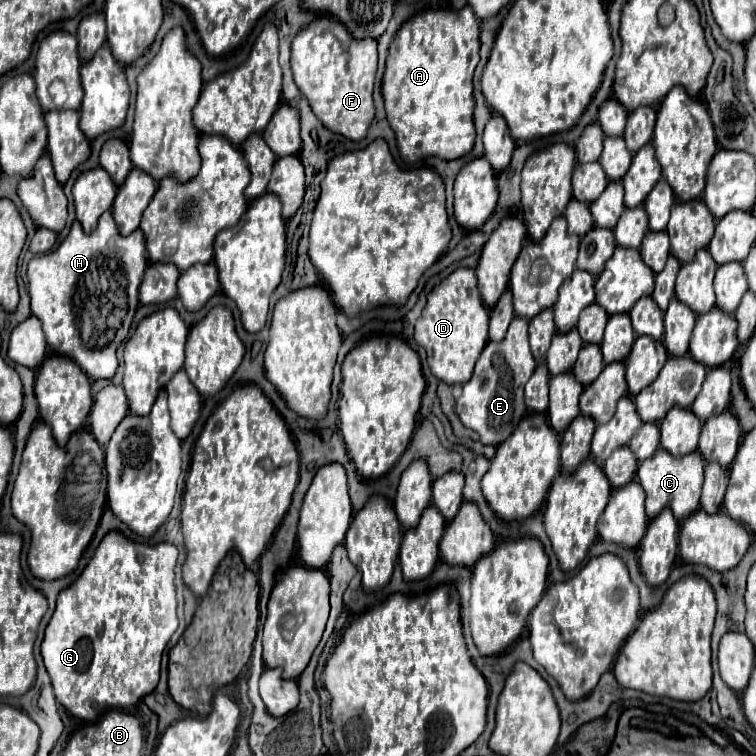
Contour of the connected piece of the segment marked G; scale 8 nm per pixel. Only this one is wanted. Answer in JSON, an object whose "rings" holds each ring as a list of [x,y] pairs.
{"rings":[[[112,530],[108,532],[100,546],[96,548],[94,556],[90,558],[90,562],[86,564],[84,572],[78,576],[78,580],[64,588],[60,594],[58,594],[58,606],[56,606],[56,612],[44,632],[44,642],[42,642],[42,658],[44,658],[44,664],[46,664],[46,670],[50,674],[50,680],[52,680],[52,686],[54,686],[54,694],[56,694],[56,700],[70,712],[74,714],[76,718],[82,718],[82,720],[90,720],[94,722],[102,712],[106,710],[112,710],[112,708],[128,708],[132,704],[136,704],[140,698],[148,696],[156,686],[158,686],[158,680],[160,680],[160,660],[162,660],[162,652],[168,644],[168,640],[172,638],[172,634],[176,632],[178,628],[178,616],[176,616],[176,586],[174,586],[174,568],[178,564],[178,550],[174,544],[170,542],[160,542],[160,544],[154,544],[154,546],[144,546],[144,544],[136,544],[136,542],[130,542],[122,532],[118,530]]]}

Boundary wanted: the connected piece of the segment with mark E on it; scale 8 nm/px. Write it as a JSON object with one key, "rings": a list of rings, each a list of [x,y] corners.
{"rings":[[[516,316],[502,340],[488,342],[474,368],[474,376],[456,392],[456,414],[466,428],[480,434],[484,444],[498,446],[526,414],[524,386],[536,368],[536,360],[526,342],[526,326],[528,320]]]}

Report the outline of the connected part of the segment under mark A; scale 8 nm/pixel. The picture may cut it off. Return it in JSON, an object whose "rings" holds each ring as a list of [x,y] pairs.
{"rings":[[[464,6],[462,10],[426,10],[412,16],[398,32],[390,44],[390,54],[386,60],[386,72],[382,80],[382,96],[386,102],[386,116],[396,134],[400,156],[408,162],[420,160],[424,156],[438,156],[444,160],[454,160],[468,154],[474,146],[474,96],[472,96],[472,76],[478,64],[480,48],[480,22],[474,18],[474,10]]]}

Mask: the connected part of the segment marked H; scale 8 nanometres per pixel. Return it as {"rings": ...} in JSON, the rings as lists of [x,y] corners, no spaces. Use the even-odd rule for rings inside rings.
{"rings":[[[110,210],[100,216],[98,228],[92,234],[86,234],[80,222],[74,220],[70,234],[54,252],[36,256],[28,264],[30,308],[32,314],[42,320],[48,346],[60,354],[74,358],[74,362],[78,362],[78,366],[82,366],[82,370],[92,380],[112,378],[116,374],[116,350],[130,332],[130,324],[138,308],[138,286],[142,282],[146,264],[146,240],[142,230],[134,230],[130,236],[122,236]]]}

